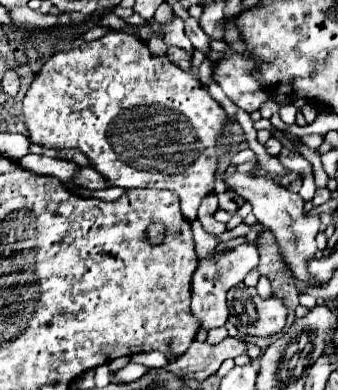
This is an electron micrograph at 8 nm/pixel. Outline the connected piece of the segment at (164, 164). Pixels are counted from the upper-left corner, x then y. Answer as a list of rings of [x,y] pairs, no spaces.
[[[108,31],[96,41],[80,41],[70,49],[56,51],[34,75],[22,111],[30,131],[30,143],[50,149],[80,149],[90,165],[114,187],[176,191],[180,195],[182,215],[188,221],[196,219],[200,201],[214,189],[218,169],[216,145],[228,121],[224,109],[192,71],[180,69],[168,57],[152,57],[148,45],[136,35]]]

